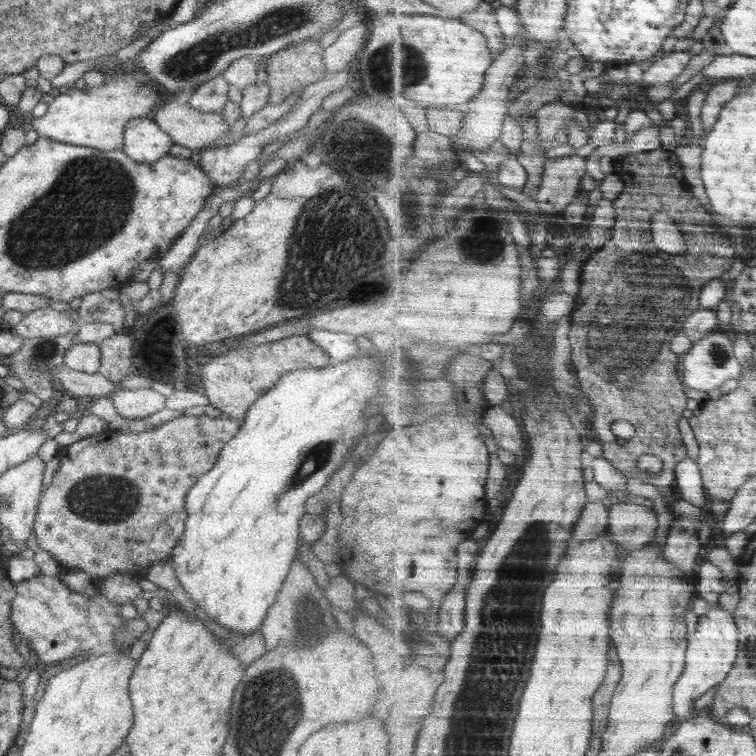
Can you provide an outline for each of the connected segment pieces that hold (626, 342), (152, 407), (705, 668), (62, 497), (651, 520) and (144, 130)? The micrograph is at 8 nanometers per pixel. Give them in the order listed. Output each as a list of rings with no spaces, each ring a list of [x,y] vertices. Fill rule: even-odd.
[[[655,149],[653,151],[641,152],[641,153],[630,153],[628,155],[620,156],[614,160],[614,172],[622,176],[626,183],[626,188],[621,195],[621,197],[615,202],[616,206],[616,226],[614,227],[614,234],[612,239],[606,243],[606,246],[602,247],[600,251],[594,255],[583,268],[583,278],[584,283],[582,283],[582,290],[578,298],[578,305],[576,310],[572,314],[572,329],[569,332],[570,341],[572,342],[572,360],[580,369],[579,380],[584,388],[584,395],[587,397],[589,403],[593,405],[592,417],[594,418],[594,427],[596,429],[596,435],[600,439],[601,444],[605,447],[605,458],[626,478],[638,478],[644,483],[651,484],[658,488],[663,496],[663,502],[665,501],[668,511],[673,515],[672,522],[674,523],[676,519],[680,518],[680,515],[674,513],[672,506],[676,502],[681,500],[681,496],[678,495],[678,489],[680,488],[678,484],[677,469],[682,462],[686,461],[688,456],[688,448],[684,444],[684,438],[682,438],[682,432],[680,432],[680,420],[686,418],[686,410],[690,410],[690,394],[686,394],[686,382],[683,381],[683,373],[681,372],[682,359],[679,354],[673,354],[670,349],[673,344],[673,340],[679,335],[682,330],[684,330],[684,325],[686,321],[690,320],[690,317],[698,310],[702,309],[701,296],[702,292],[706,286],[710,284],[714,279],[724,276],[724,274],[730,274],[734,262],[738,262],[738,254],[742,255],[742,250],[738,250],[738,242],[734,242],[734,234],[736,232],[730,232],[728,228],[722,230],[722,222],[718,222],[718,218],[714,218],[712,214],[706,214],[700,198],[696,198],[692,192],[690,192],[690,186],[688,186],[688,181],[686,181],[685,167],[682,163],[682,158],[678,156],[676,152],[667,151],[664,149]],[[620,208],[646,208],[646,210],[654,210],[654,212],[670,212],[669,216],[676,218],[676,222],[682,222],[678,224],[682,228],[682,233],[684,233],[684,239],[686,239],[686,246],[688,246],[687,254],[671,254],[662,250],[656,240],[652,242],[652,222],[650,220],[622,220],[622,214],[618,214]],[[622,419],[627,419],[637,428],[637,434],[632,439],[624,440],[624,438],[618,438],[614,434],[614,422],[622,422]],[[642,454],[656,454],[664,460],[664,472],[660,474],[650,474],[648,472],[642,472],[638,468],[638,460]]]
[[[119,388],[111,397],[116,412],[128,419],[141,419],[162,410],[166,397],[150,388]]]
[[[724,606],[712,607],[706,615],[699,616],[696,632],[690,634],[690,646],[687,654],[687,669],[682,673],[680,682],[674,687],[675,712],[677,720],[688,720],[695,716],[696,703],[706,692],[722,684],[734,670],[741,646],[741,630],[735,613]]]
[[[181,414],[178,418],[173,418],[162,424],[158,428],[145,430],[142,433],[125,434],[122,431],[112,431],[106,428],[101,434],[82,438],[74,442],[71,446],[60,447],[57,457],[60,459],[60,468],[54,472],[50,486],[44,489],[41,494],[40,503],[37,507],[37,514],[33,522],[34,534],[40,548],[48,552],[59,564],[62,572],[68,572],[73,569],[84,571],[95,581],[99,578],[105,578],[110,574],[128,574],[135,580],[146,579],[147,568],[154,560],[167,560],[174,550],[174,545],[182,537],[186,519],[188,515],[185,512],[185,499],[188,491],[194,486],[204,474],[207,474],[218,461],[222,448],[232,439],[239,430],[241,421],[231,419],[228,416],[210,417],[208,415],[186,416]]]
[[[632,499],[611,507],[609,530],[616,543],[628,548],[626,552],[653,543],[658,528],[658,513],[649,503]]]
[[[148,117],[130,119],[130,121],[126,123],[126,128],[124,129],[123,151],[136,162],[150,165],[158,161],[160,157],[168,154],[172,144],[173,141],[170,135],[166,134],[158,124],[148,119]]]

